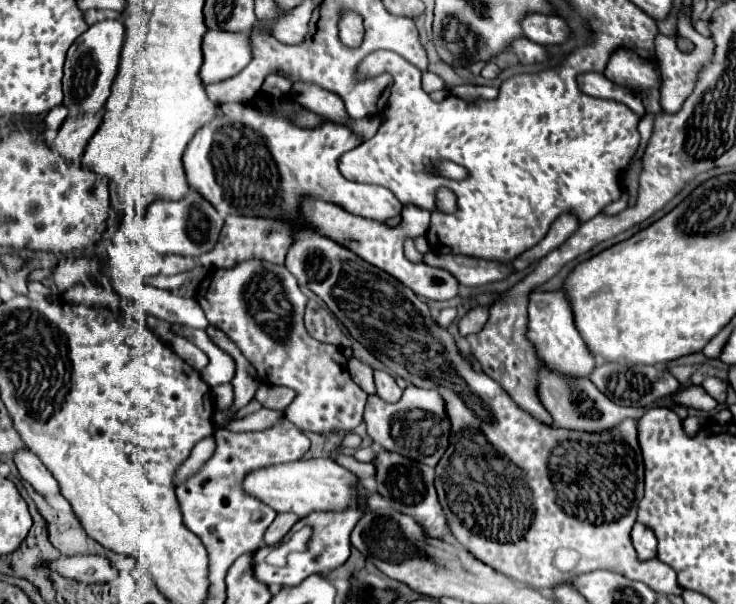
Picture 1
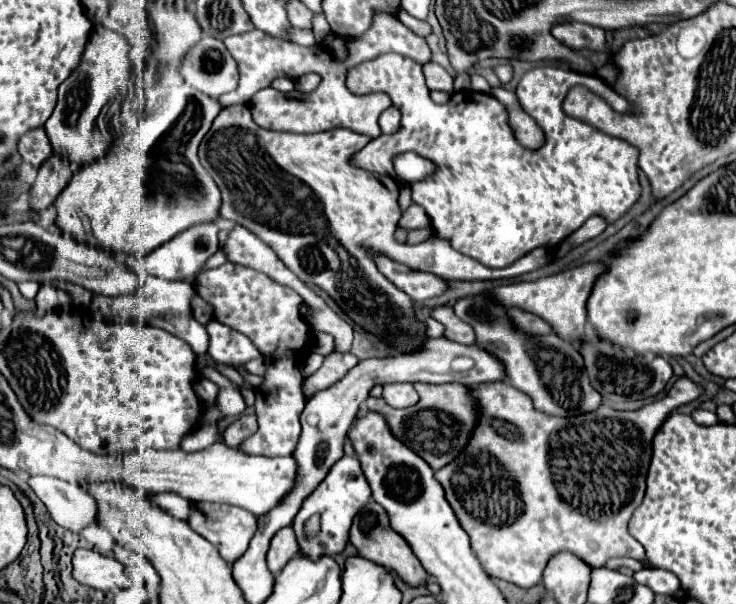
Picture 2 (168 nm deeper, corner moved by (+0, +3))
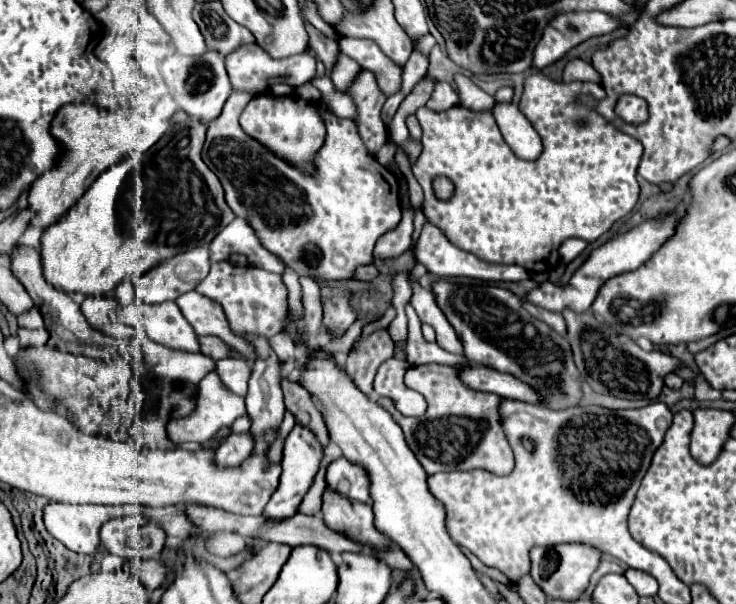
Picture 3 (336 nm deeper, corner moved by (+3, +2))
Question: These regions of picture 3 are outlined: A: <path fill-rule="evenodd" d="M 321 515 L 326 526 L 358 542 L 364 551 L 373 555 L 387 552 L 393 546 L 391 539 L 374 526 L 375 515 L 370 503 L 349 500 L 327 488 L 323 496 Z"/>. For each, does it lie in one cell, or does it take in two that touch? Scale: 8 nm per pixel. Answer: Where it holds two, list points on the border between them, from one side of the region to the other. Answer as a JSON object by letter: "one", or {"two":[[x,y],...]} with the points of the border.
{"A":"one"}

